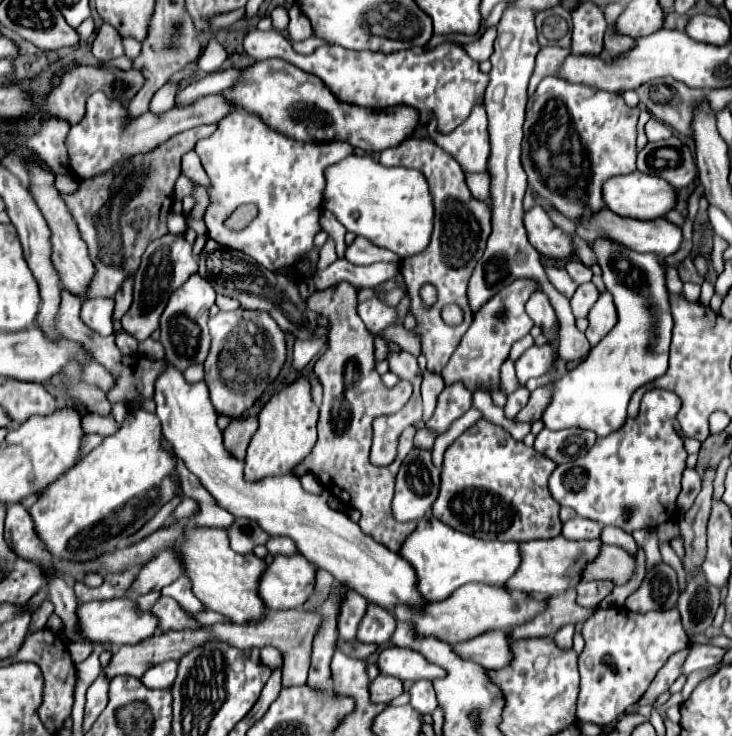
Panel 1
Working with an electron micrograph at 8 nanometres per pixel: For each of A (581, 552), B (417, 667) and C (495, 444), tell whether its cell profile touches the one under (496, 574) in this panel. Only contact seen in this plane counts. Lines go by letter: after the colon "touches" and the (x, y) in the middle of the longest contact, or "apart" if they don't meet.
A: touches (519, 564)
B: apart
C: touches (469, 534)

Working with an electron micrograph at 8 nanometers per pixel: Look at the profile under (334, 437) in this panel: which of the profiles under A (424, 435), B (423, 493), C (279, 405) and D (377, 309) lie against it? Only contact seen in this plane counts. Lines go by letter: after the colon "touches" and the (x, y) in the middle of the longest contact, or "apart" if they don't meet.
A: touches (414, 437)
B: touches (394, 491)
C: touches (315, 442)
D: touches (363, 322)

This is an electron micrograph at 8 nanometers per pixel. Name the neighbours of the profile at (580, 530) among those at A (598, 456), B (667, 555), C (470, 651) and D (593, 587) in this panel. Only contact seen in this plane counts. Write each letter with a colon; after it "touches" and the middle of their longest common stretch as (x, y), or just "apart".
A: touches (590, 519)
B: apart
C: apart
D: apart

